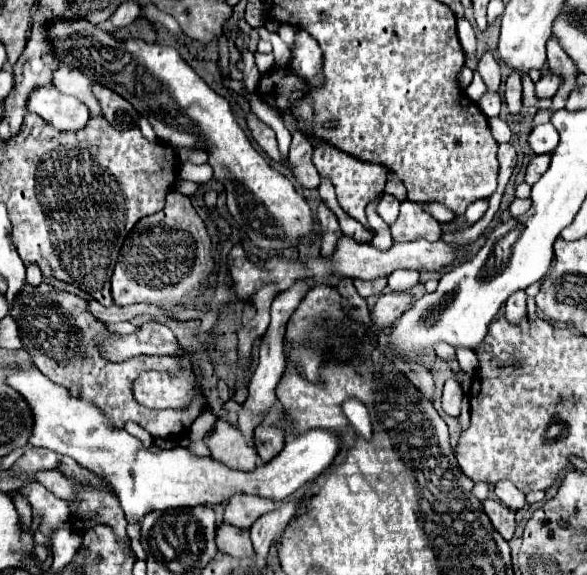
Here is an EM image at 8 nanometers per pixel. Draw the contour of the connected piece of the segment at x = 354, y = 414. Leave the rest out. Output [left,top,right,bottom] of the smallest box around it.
[344,399,372,439]

